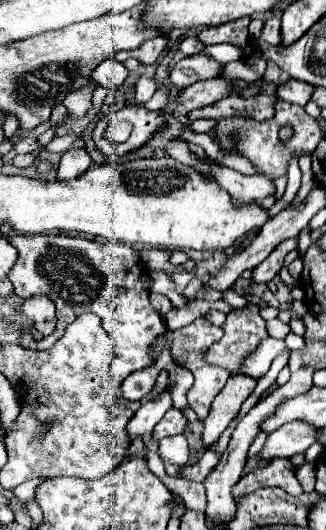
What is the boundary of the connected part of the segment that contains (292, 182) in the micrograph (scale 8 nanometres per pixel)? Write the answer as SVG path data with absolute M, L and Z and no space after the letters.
M292 158L290 160L287 170L287 186L286 190L280 200L276 201L272 207L269 208L270 219L273 218L280 211L288 207L288 205L295 198L297 191L301 185L302 173L298 164L299 158Z

